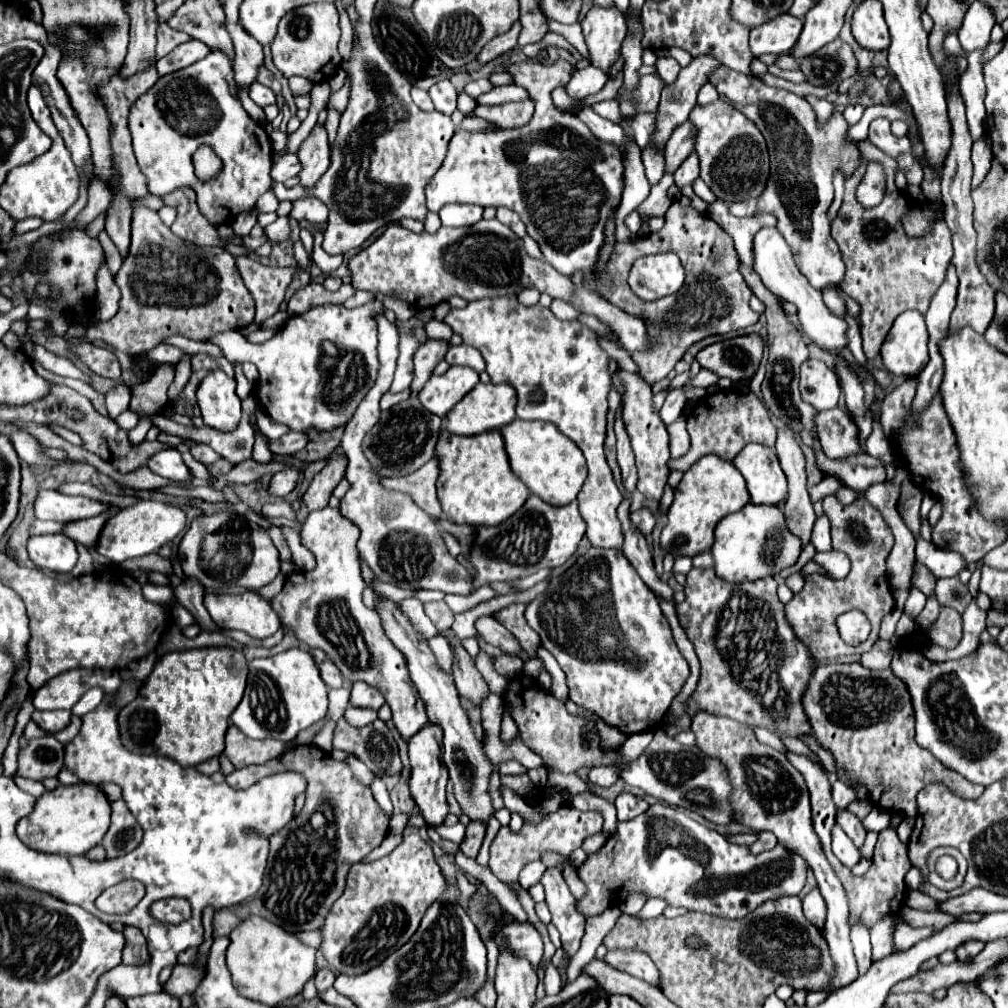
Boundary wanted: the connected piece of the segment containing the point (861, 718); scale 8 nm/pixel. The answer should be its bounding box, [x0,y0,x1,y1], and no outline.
[803,661,985,817]

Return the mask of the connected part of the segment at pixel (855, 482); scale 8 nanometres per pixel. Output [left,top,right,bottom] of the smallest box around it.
[815,447,885,491]

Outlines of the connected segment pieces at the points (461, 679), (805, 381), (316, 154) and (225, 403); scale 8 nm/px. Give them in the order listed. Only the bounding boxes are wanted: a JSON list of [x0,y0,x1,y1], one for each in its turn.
[[441,629,489,707],[799,359,839,411],[299,123,329,185],[197,371,241,433]]

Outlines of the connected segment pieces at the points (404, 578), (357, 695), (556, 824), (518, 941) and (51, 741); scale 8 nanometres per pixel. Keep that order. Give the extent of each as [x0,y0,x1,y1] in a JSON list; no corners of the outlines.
[[341,317,473,595],[351,681,383,709],[489,805,603,881],[495,921,543,967],[19,737,63,781]]

